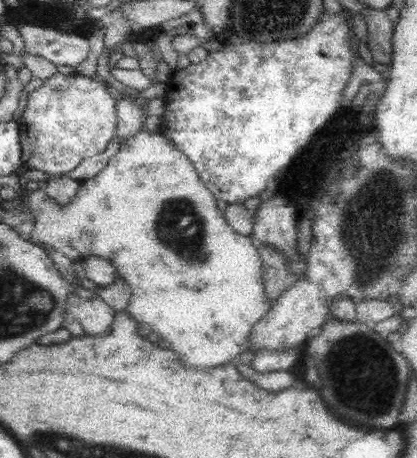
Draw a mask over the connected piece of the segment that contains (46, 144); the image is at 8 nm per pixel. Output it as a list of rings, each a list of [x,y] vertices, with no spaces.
[[[86,76],[48,78],[27,96],[26,111],[19,124],[21,162],[27,169],[42,170],[52,176],[74,170],[82,160],[106,150],[115,136],[116,108],[106,88]]]

